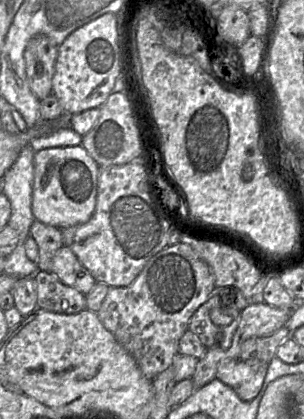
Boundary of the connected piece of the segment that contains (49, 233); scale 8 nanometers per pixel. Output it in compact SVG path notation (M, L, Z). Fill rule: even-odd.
M34 220L29 235L36 241L39 248L38 270L50 272L55 253L64 245L62 229Z

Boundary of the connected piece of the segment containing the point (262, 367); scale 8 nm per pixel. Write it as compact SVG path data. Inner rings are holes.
M232 359L219 363L215 378L231 387L242 401L249 402L258 395L267 369L268 363L263 361Z

